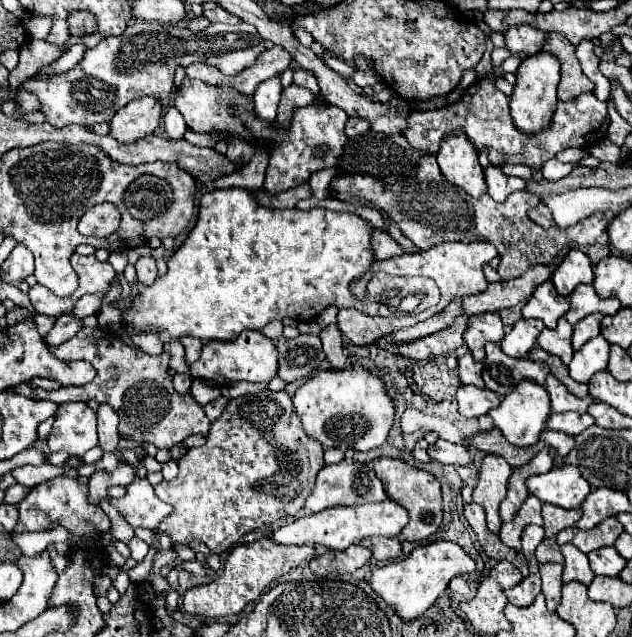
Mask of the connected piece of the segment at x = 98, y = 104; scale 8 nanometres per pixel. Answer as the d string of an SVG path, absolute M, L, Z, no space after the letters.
M134 21L118 37L102 39L94 49L84 51L82 61L62 75L50 79L26 79L22 87L42 101L42 111L50 125L92 125L108 123L118 109L132 99L156 97L166 99L174 87L174 71L178 65L206 61L224 73L240 73L250 67L264 51L262 39L256 39L256 27L248 23L224 25L212 23L200 33L180 25L162 25L156 21Z

